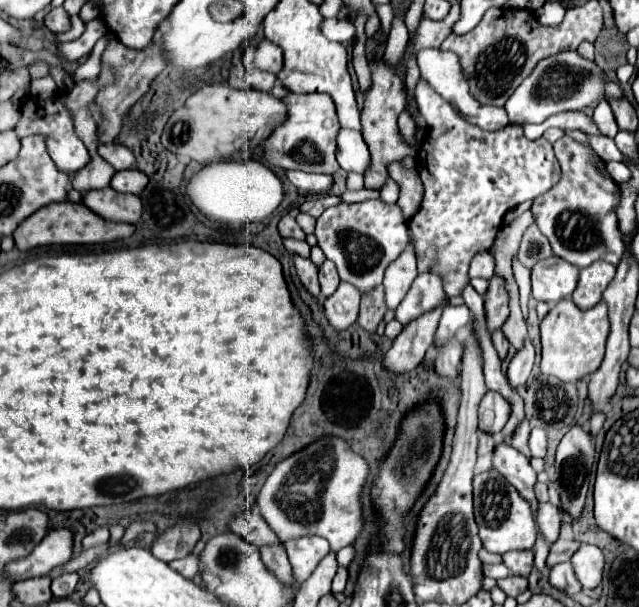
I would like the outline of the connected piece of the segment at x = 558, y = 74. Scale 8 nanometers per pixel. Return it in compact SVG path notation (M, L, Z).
M559 52L557 56L549 56L537 64L533 74L513 92L513 96L507 100L505 110L509 114L511 124L533 124L543 122L545 118L567 112L567 110L581 110L583 106L589 106L599 96L621 96L621 88L617 82L605 82L599 66L591 60L581 58L577 52Z

